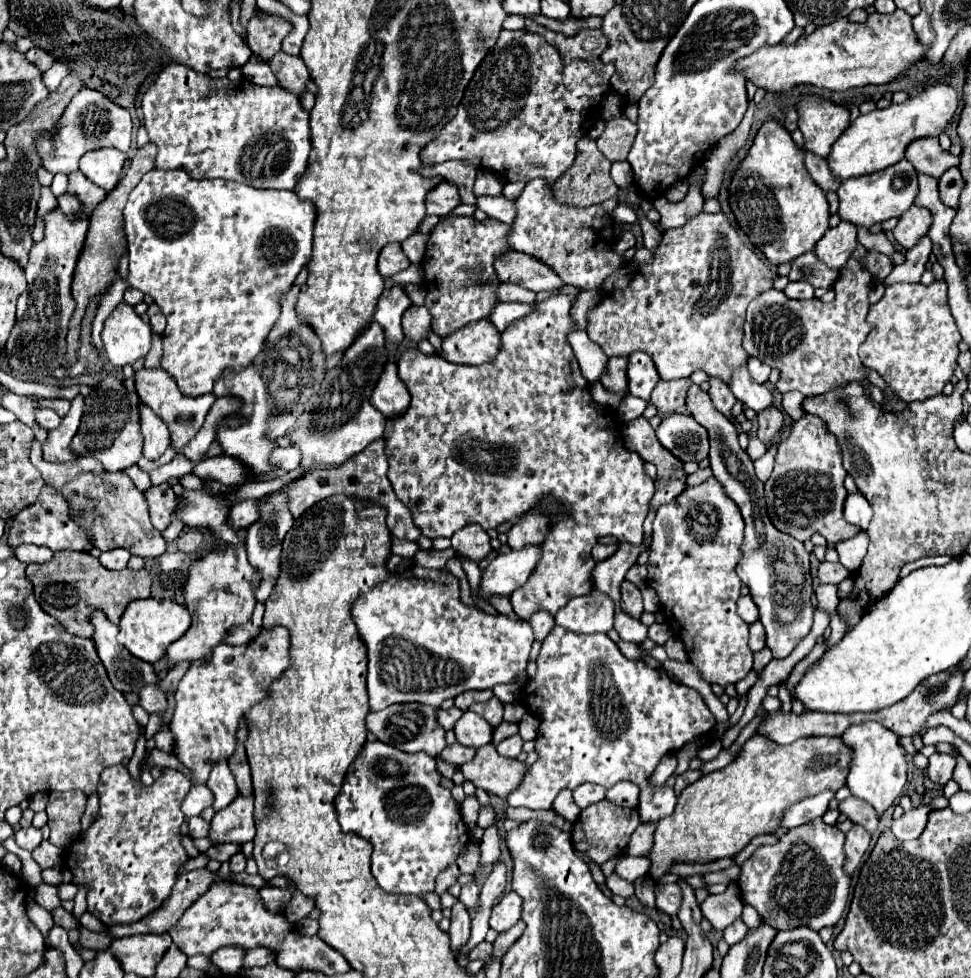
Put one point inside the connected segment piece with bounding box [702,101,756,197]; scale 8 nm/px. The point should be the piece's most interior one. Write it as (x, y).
(720, 155)

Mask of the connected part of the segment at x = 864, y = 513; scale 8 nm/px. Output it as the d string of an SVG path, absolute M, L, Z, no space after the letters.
M854 493L846 497L844 503L844 517L848 523L852 525L860 525L862 531L866 531L870 519L872 519L872 507L866 501L866 497L862 493Z

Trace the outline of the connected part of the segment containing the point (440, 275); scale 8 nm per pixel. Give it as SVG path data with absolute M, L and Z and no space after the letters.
M444 215L434 225L422 261L422 285L428 293L426 309L432 315L432 329L436 335L448 337L470 321L478 321L490 315L492 307L498 303L494 293L498 279L492 263L496 255L510 249L506 245L506 233L508 225L500 221L486 219L484 223L478 223L476 219L460 215Z

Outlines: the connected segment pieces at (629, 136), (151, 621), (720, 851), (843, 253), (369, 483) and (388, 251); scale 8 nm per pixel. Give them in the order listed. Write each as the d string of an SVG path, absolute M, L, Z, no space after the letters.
M624 115L604 119L604 133L596 141L598 149L608 157L608 161L624 161L632 147L636 131L636 123L632 123Z
M154 597L138 599L126 607L126 611L118 623L118 627L120 627L118 641L134 657L148 661L148 663L156 663L158 659L164 657L168 645L174 643L176 639L180 639L188 631L190 621L192 621L190 611L172 599L154 599Z
M756 733L744 743L740 755L730 765L706 773L696 783L688 785L678 797L674 813L670 817L664 817L656 825L654 847L648 853L648 857L652 859L650 877L658 879L666 875L666 869L672 865L672 861L702 863L740 853L756 835L772 833L774 829L778 829L778 819L782 811L792 803L828 789L838 791L842 785L846 785L850 761L852 761L852 749L842 741L842 737L802 737L790 745L778 745L776 741Z
M840 221L838 227L832 227L816 243L814 253L832 269L842 269L852 251L856 249L856 227L848 221Z
M372 441L372 445L368 445L368 449L364 449L360 455L348 459L344 465L334 467L334 469L322 469L322 471L312 471L306 477L302 477L300 481L296 481L296 485L288 487L288 495L290 495L290 513L294 517L300 517L306 509L310 509L312 505L316 505L322 499L328 499L332 495L346 495L352 497L356 501L362 503L376 503L380 507L384 507L388 511L386 517L386 525L388 531L392 535L392 539L408 539L408 541L418 541L418 537L422 537L420 529L416 529L416 523L412 523L412 509L408 509L394 493L392 483L386 477L388 473L388 457L384 453L384 441Z
M390 243L380 251L378 271L382 277L392 277L394 273L406 269L408 265L410 265L410 259L404 255L404 251L398 243Z

